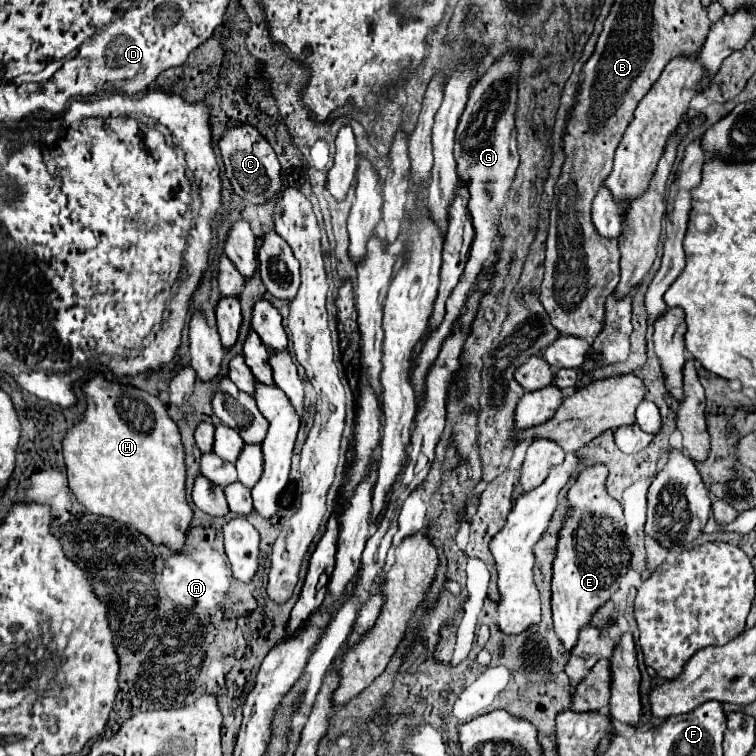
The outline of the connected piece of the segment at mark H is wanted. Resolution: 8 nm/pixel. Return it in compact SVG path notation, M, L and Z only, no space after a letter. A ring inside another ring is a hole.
M95 374L81 390L87 400L87 410L83 420L73 424L63 438L63 458L71 492L89 512L137 528L155 544L167 544L171 550L181 550L193 520L193 510L185 498L185 452L177 424L169 418L159 398L131 384L107 380L103 374Z

